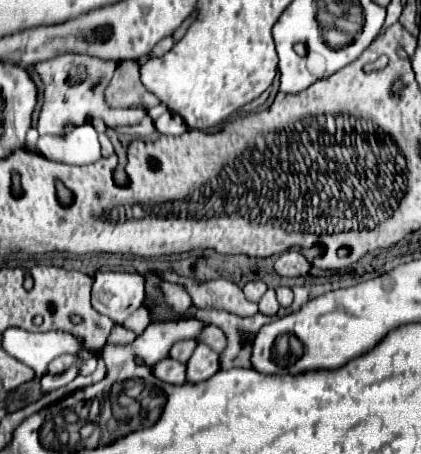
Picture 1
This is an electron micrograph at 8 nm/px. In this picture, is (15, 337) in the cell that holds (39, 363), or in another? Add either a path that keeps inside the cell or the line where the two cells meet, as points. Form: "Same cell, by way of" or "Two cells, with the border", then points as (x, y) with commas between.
Same cell, by way of (29, 351)

